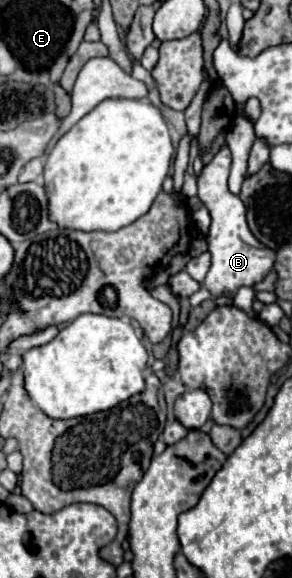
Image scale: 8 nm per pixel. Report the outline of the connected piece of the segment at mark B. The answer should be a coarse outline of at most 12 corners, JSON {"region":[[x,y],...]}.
{"region":[[222,147],[198,177],[210,213],[204,287],[234,297],[274,267],[276,253],[246,223],[228,189]]}

